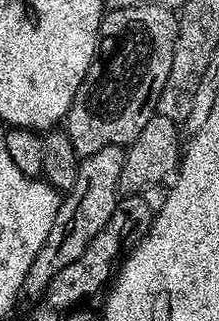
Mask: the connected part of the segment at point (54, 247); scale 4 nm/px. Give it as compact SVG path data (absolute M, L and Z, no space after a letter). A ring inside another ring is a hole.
M119 145L102 147L102 151L94 151L94 155L83 158L78 164L78 175L74 179L74 187L66 190L66 196L60 202L60 210L54 219L54 227L50 227L50 235L46 235L46 243L34 255L34 263L30 263L30 271L24 280L23 292L29 293L32 299L39 299L48 291L48 284L62 271L62 267L70 267L86 251L86 247L106 227L110 215L114 215L118 194L121 192L119 175L122 174L125 150Z

